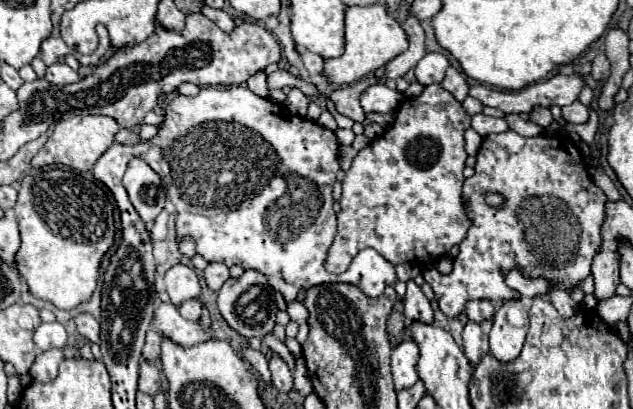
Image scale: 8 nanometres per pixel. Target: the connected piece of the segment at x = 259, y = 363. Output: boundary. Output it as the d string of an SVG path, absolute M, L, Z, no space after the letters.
M248 343L246 345L242 345L242 357L262 375L262 379L266 381L266 383L270 383L270 371L268 371L268 361L266 361L266 357L260 353L260 351L254 351Z

